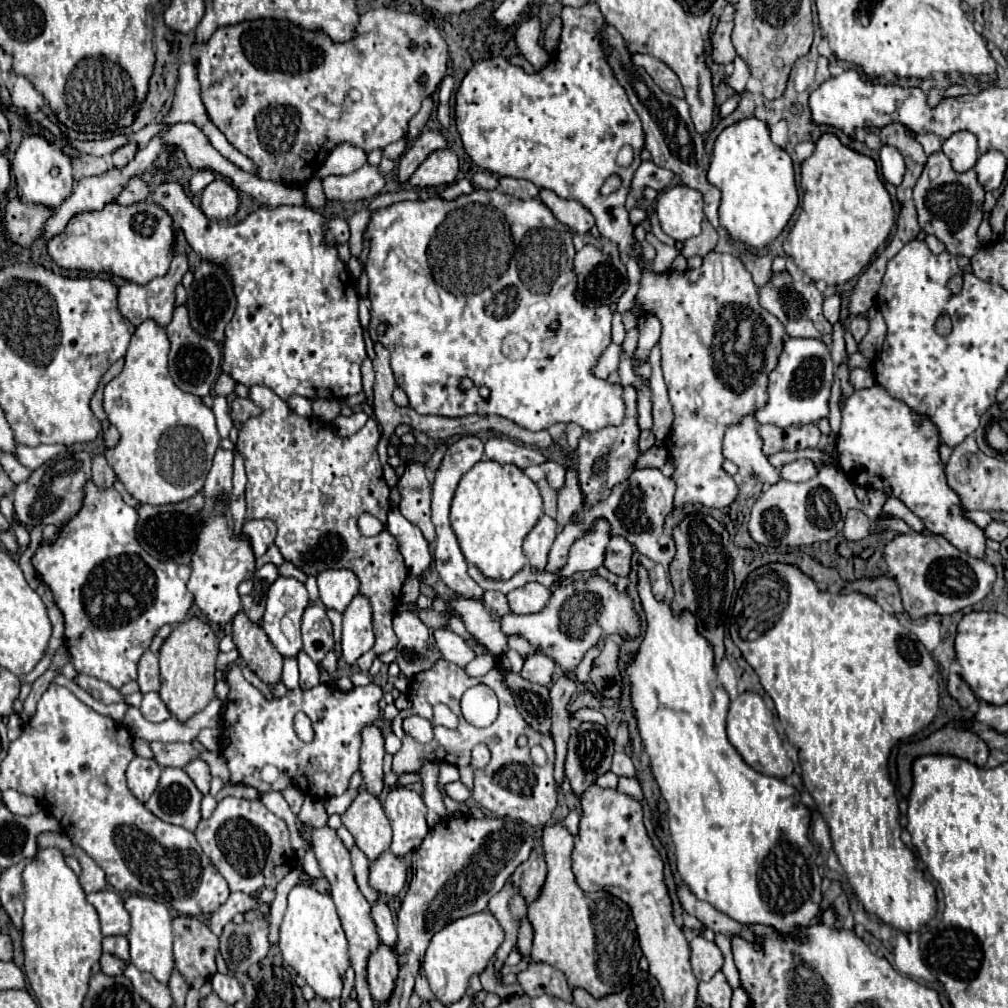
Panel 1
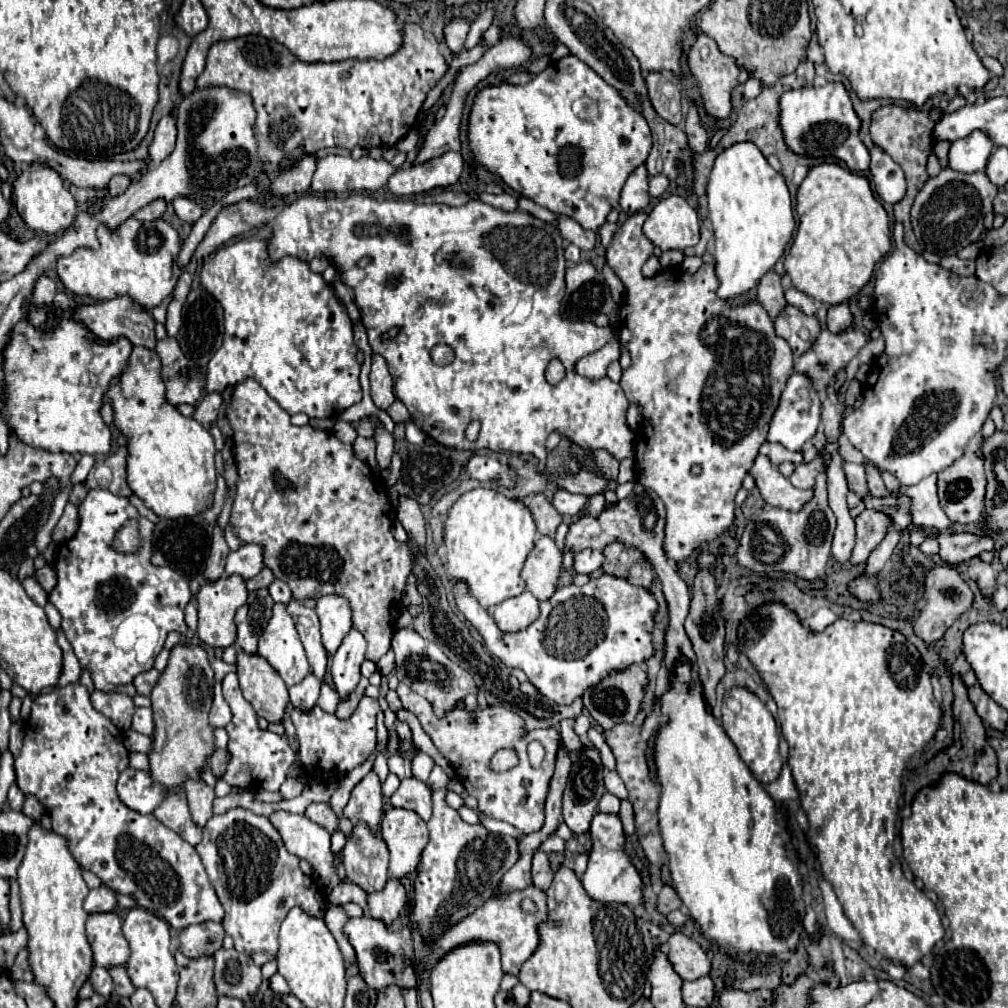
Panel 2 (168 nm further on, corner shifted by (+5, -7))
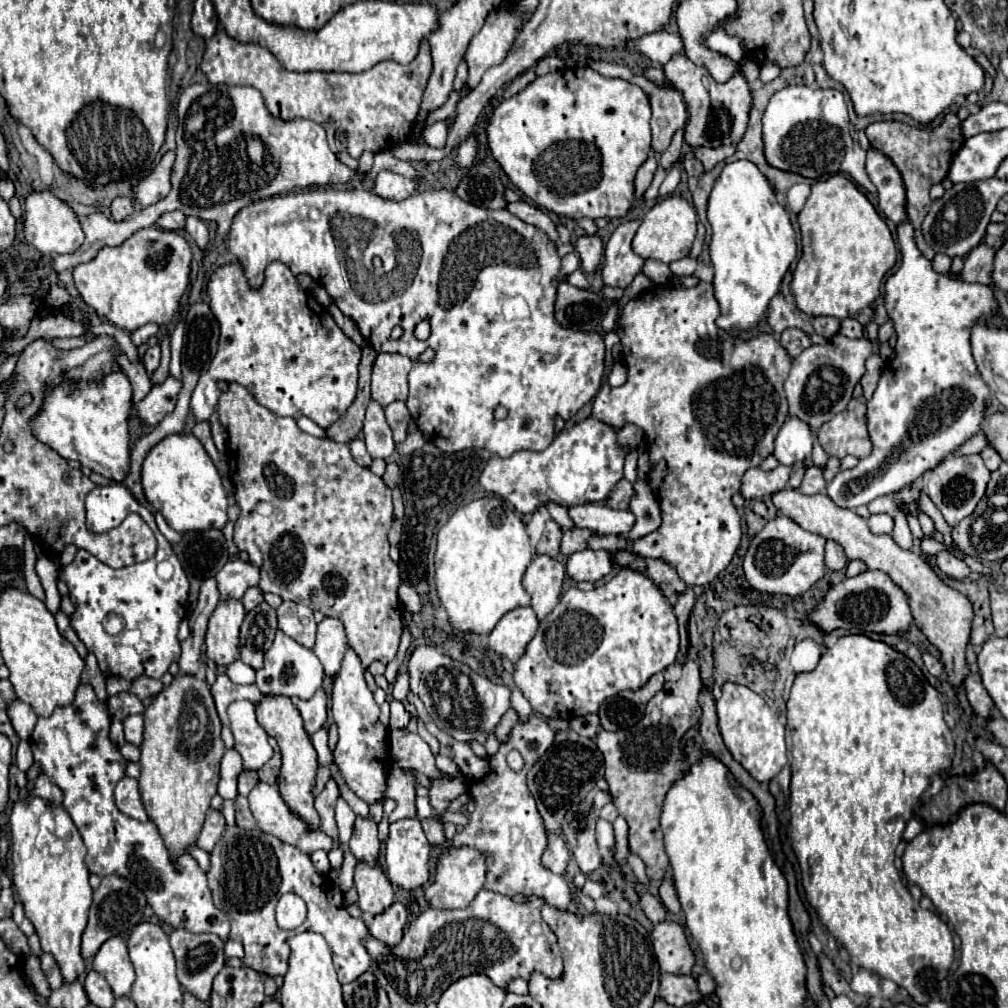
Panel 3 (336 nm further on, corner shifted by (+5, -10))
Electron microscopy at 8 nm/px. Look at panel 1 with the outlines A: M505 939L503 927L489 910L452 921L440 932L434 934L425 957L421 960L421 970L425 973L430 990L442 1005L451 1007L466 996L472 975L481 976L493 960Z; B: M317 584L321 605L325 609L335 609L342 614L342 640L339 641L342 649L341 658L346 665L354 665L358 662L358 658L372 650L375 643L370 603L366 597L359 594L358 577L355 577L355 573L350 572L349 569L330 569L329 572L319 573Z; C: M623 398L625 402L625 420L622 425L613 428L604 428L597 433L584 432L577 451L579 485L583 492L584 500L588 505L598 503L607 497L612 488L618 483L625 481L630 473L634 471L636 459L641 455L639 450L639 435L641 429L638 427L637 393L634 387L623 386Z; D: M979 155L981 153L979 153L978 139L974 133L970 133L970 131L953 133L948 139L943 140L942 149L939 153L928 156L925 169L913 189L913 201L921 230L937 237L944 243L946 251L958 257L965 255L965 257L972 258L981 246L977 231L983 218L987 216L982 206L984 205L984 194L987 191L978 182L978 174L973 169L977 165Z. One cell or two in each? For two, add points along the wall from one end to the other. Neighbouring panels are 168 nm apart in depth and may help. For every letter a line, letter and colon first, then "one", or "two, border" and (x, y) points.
A: one
B: two, border (358, 593), (347, 605), (343, 614)
C: one
D: two, border (941, 149), (958, 172), (972, 168)

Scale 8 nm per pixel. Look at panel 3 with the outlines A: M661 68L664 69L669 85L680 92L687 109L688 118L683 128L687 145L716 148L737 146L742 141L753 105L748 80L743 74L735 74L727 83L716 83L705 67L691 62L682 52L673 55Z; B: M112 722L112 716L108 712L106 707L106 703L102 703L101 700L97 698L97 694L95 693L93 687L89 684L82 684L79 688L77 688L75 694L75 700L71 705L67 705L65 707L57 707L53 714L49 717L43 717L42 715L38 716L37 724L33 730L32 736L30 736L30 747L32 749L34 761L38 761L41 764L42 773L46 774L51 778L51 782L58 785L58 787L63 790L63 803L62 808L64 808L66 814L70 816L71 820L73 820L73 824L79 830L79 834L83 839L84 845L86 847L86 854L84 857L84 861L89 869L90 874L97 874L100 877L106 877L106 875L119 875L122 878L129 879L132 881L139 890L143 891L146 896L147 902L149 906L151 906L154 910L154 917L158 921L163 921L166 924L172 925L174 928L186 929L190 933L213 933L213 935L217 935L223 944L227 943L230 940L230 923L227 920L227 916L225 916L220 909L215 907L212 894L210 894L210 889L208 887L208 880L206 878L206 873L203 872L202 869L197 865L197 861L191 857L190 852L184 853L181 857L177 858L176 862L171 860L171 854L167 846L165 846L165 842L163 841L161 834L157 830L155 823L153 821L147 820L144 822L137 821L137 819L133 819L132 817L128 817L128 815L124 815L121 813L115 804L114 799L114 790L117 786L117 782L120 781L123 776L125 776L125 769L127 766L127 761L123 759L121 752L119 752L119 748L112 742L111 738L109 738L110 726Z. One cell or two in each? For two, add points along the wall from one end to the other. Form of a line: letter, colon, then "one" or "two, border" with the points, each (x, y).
A: one
B: one

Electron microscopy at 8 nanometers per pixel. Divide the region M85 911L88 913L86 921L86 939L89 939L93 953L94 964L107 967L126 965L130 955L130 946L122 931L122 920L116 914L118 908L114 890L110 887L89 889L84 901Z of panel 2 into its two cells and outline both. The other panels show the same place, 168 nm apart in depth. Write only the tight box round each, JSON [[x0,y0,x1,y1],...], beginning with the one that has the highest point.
[[84,886,118,913],[86,911,130,967]]

